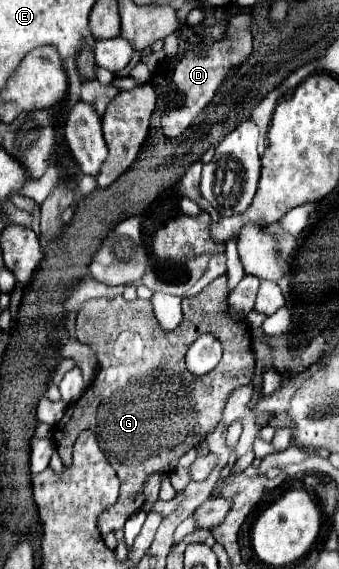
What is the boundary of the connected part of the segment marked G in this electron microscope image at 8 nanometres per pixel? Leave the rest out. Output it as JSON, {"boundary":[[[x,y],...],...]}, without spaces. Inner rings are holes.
{"boundary":[[[225,275],[217,277],[213,283],[209,283],[209,285],[207,285],[201,293],[197,293],[195,297],[183,299],[183,321],[181,321],[181,325],[179,325],[177,329],[173,329],[173,331],[165,331],[165,329],[159,327],[159,321],[157,321],[157,317],[155,317],[155,313],[153,313],[151,301],[143,301],[143,299],[125,301],[123,297],[115,297],[115,299],[93,299],[93,301],[87,301],[87,303],[79,309],[79,313],[77,313],[77,333],[75,333],[75,335],[77,335],[77,339],[79,339],[81,343],[87,343],[87,345],[95,347],[97,359],[99,359],[99,373],[97,373],[95,381],[87,387],[87,391],[83,393],[83,397],[81,397],[77,403],[73,403],[73,405],[67,407],[63,419],[55,425],[55,435],[53,435],[53,437],[55,437],[57,445],[59,445],[59,455],[61,455],[61,459],[63,459],[65,465],[71,463],[73,443],[75,443],[79,431],[83,431],[83,429],[93,429],[99,441],[115,441],[115,459],[119,459],[119,475],[123,475],[123,485],[121,485],[121,493],[119,493],[119,499],[117,499],[115,507],[109,507],[109,509],[99,517],[99,531],[101,531],[101,535],[105,537],[109,531],[119,531],[119,529],[125,525],[125,521],[127,521],[133,513],[137,513],[137,511],[143,507],[143,503],[145,503],[145,499],[143,499],[143,483],[145,483],[147,475],[153,475],[153,473],[171,473],[171,471],[177,467],[177,461],[179,461],[189,449],[197,447],[209,433],[213,433],[213,431],[217,429],[217,425],[219,425],[219,421],[221,421],[223,407],[225,407],[229,395],[231,395],[237,387],[251,385],[255,357],[253,357],[253,351],[251,351],[251,331],[249,331],[249,325],[245,325],[243,319],[239,321],[239,319],[233,319],[233,317],[229,315],[229,307],[227,307],[227,277],[225,277]],[[201,333],[211,333],[211,335],[215,335],[215,337],[221,341],[221,345],[223,345],[223,359],[219,361],[219,365],[217,365],[213,371],[209,371],[209,373],[205,373],[205,375],[199,377],[199,375],[191,375],[191,373],[183,367],[183,363],[185,363],[185,351],[189,349],[189,345],[191,345]]]}

